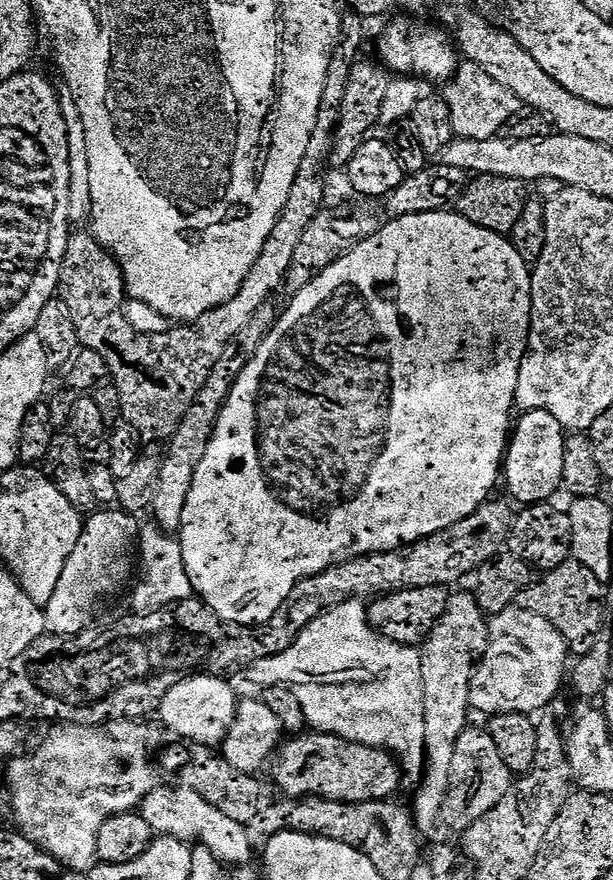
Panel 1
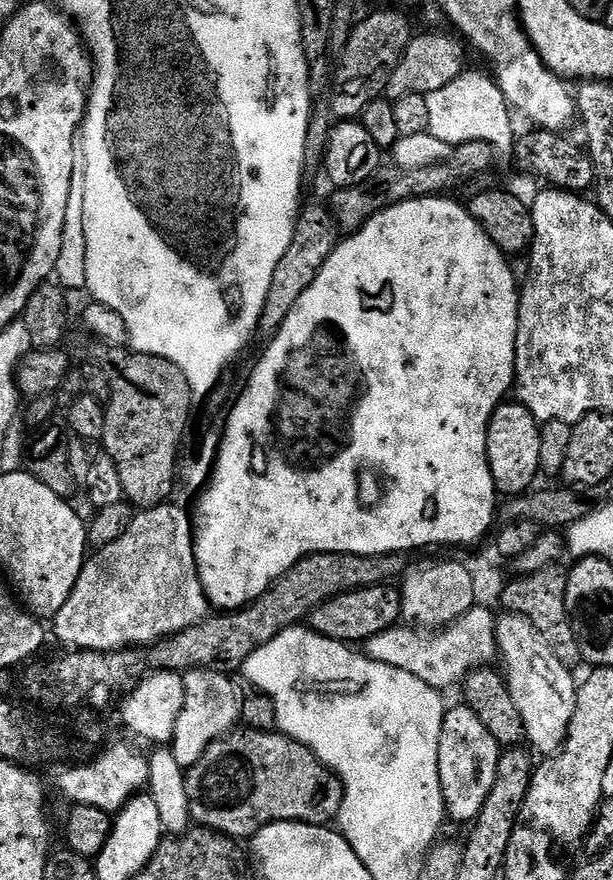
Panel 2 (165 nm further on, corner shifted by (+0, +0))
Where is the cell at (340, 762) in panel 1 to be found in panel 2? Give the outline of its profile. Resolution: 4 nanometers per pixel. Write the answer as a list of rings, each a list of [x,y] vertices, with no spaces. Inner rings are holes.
[[[235,730],[228,733],[227,736],[221,737],[219,740],[213,741],[209,748],[202,754],[202,758],[192,768],[187,769],[187,784],[189,794],[189,810],[191,819],[197,825],[210,828],[213,832],[222,832],[225,836],[233,838],[251,838],[255,836],[258,830],[262,830],[271,824],[283,824],[285,822],[295,822],[298,824],[319,824],[327,825],[329,822],[335,821],[340,814],[340,807],[344,801],[344,783],[340,781],[339,776],[332,771],[328,765],[321,762],[305,744],[298,743],[292,737],[281,734],[276,730]]]

